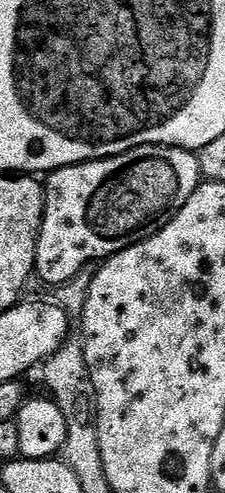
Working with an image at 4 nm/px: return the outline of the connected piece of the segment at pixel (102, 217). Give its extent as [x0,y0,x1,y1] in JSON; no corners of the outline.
[36,144,202,285]

